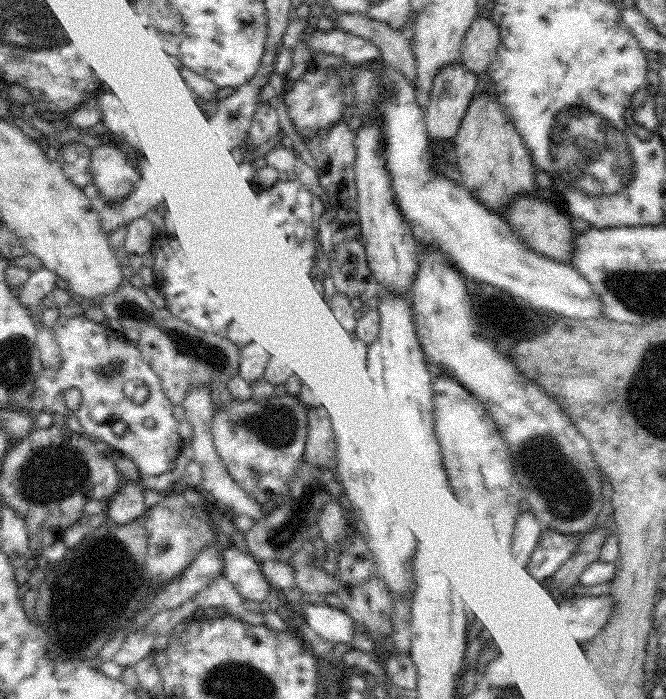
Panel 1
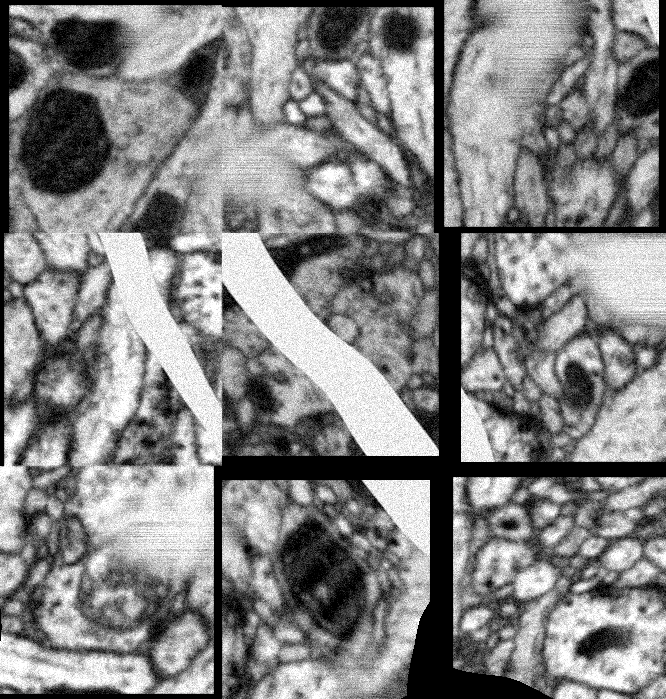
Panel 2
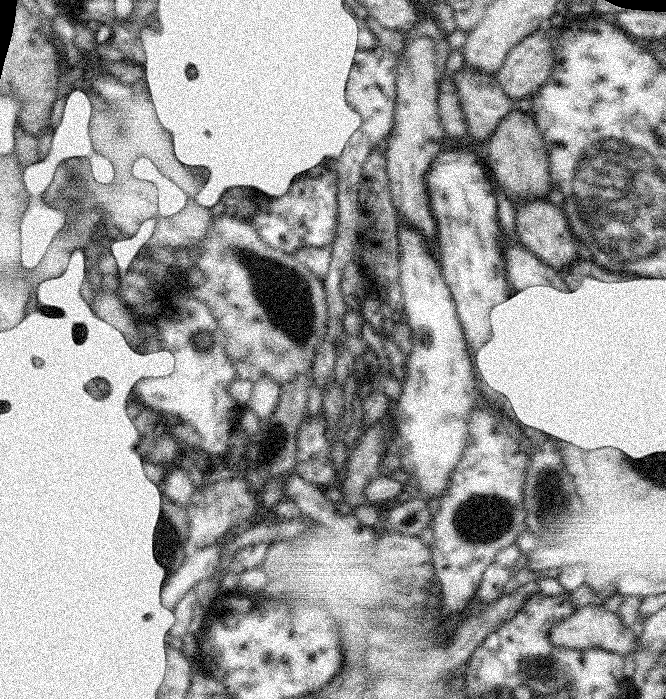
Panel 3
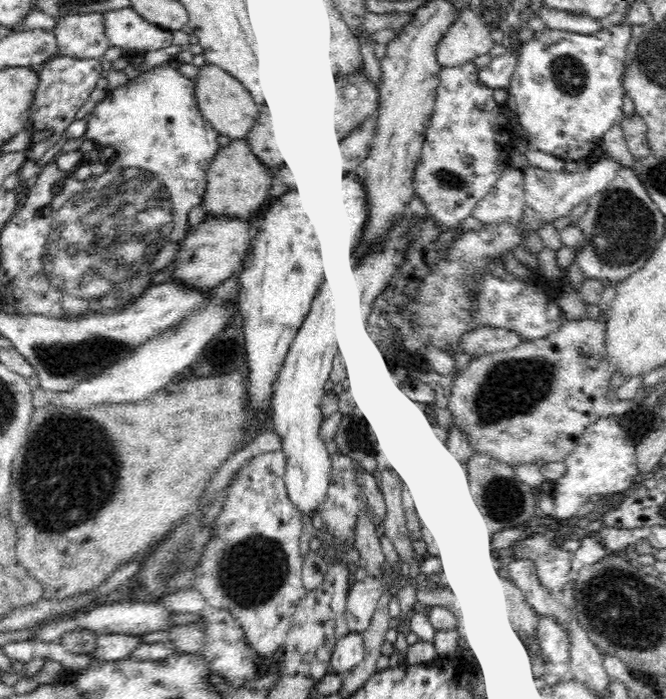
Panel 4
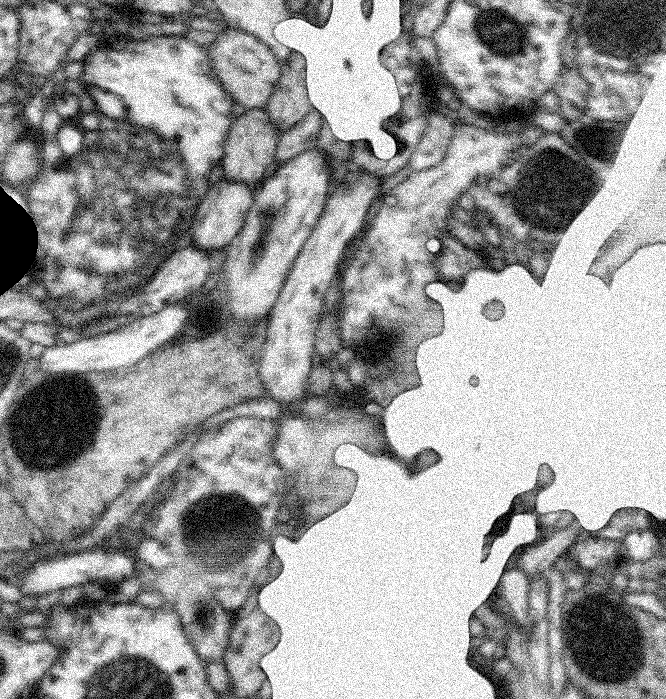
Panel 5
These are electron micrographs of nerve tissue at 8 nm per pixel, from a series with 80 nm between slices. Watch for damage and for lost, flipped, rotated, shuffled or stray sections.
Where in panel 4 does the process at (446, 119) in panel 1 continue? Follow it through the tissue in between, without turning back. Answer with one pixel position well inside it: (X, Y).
(348, 102)

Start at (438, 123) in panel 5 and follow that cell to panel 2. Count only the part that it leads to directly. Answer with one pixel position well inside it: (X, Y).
(488, 371)

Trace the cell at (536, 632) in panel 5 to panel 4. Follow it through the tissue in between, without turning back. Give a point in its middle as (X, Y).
(554, 639)

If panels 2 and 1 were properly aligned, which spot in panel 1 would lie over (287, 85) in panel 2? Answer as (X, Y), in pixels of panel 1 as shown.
(619, 552)

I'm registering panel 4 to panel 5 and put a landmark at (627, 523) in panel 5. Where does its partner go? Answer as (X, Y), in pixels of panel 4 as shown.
(647, 517)

